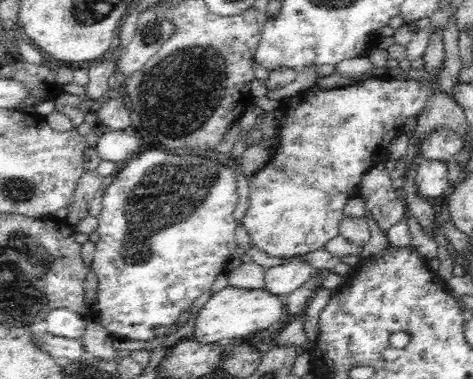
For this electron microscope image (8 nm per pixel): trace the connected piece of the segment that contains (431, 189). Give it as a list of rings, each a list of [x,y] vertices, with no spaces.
[[[417,157],[415,168],[415,186],[421,197],[430,199],[444,194],[447,186],[451,184],[449,176],[449,163],[445,159],[429,160]]]

